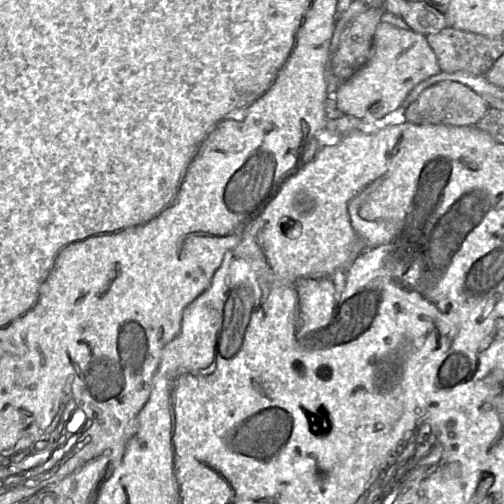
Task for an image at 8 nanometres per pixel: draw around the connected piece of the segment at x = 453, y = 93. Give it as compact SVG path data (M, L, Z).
M441 81L420 93L418 98L405 108L406 121L416 125L476 126L489 110L487 102L469 87L455 81Z

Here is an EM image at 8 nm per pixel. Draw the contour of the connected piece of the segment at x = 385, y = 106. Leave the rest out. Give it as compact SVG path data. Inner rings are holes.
M381 22L374 34L369 61L339 87L336 103L345 115L381 120L400 109L417 85L440 72L436 55L424 35Z

